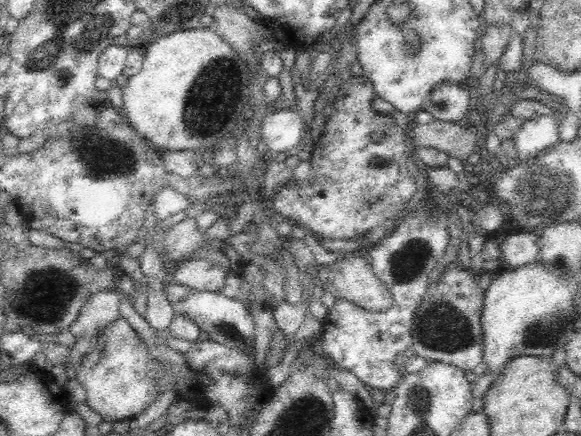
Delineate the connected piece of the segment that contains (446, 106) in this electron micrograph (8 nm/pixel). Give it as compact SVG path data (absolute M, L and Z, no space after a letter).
M440 83L428 97L426 103L422 103L422 111L432 113L434 119L444 123L460 121L468 115L470 109L470 83Z

